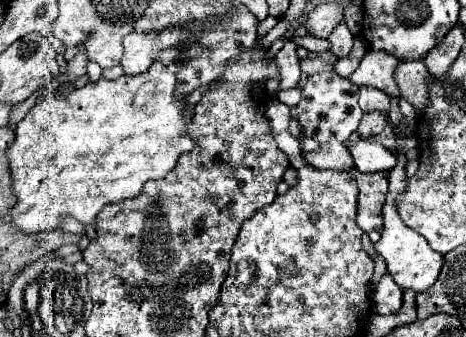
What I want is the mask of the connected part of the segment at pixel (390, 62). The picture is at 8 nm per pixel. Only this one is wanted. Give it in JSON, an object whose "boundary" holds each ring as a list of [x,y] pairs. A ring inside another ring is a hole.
{"boundary":[[[369,49],[349,79],[355,85],[369,85],[369,87],[381,89],[387,95],[399,95],[399,87],[393,79],[393,71],[397,63],[399,63],[397,57],[385,51]]]}

